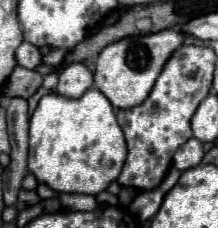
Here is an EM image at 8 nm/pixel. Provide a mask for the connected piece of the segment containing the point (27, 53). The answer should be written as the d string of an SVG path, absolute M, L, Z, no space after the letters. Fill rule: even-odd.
M24 41L18 49L16 49L16 63L26 67L26 69L36 69L36 65L42 63L42 55L38 51L38 47L34 47L32 43Z

